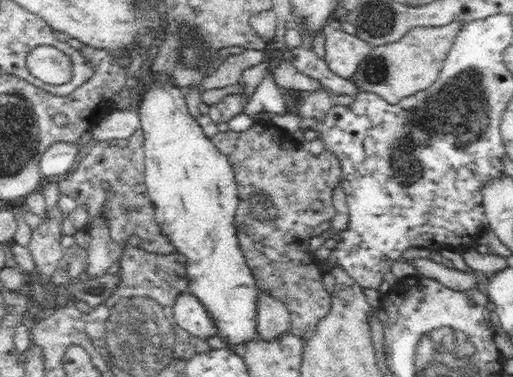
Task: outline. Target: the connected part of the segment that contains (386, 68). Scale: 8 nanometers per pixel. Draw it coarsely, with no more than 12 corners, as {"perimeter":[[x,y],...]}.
{"perimeter":[[462,26],[374,46],[349,80],[396,105],[438,79]]}

